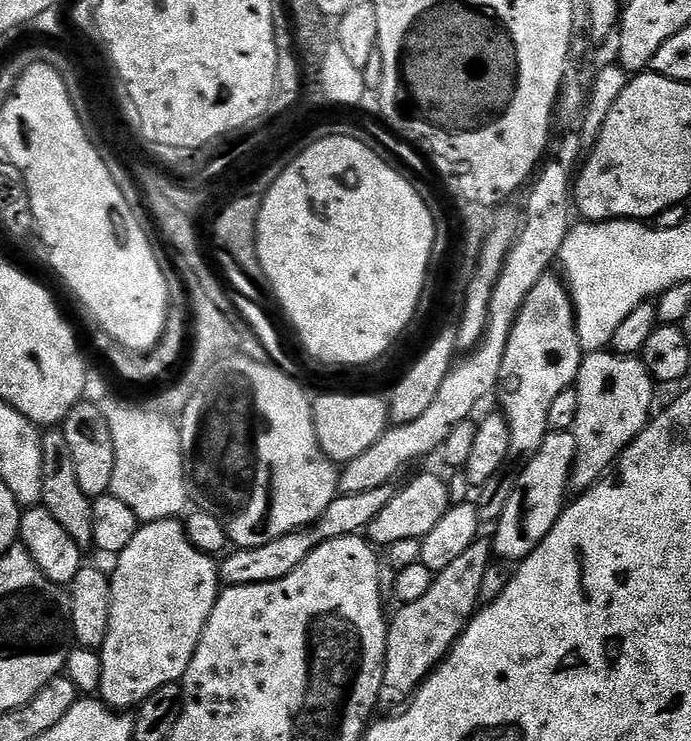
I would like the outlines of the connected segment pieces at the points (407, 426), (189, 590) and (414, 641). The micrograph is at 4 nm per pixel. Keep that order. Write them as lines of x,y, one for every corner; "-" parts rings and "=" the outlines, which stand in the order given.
558,158
545,161
537,174
533,177
529,185
528,198
522,207
522,219
520,222
520,230
516,234
516,241
512,243
506,262
502,266
502,274
498,278
498,282
494,286
494,292
490,298
490,306
488,307
488,321
486,322
486,330
484,337
475,348
467,353
468,360
461,359
459,363
449,372
448,377
442,382
442,386
438,390
438,394
434,398
434,402
430,406
430,410
426,410
426,414
422,414
422,418
414,418
414,422
406,422
405,424
397,424
389,427
383,436
378,438
378,442
374,442
374,446
370,446
370,450
358,454
358,458
354,458
346,465
343,465
342,471
338,476
338,488
343,494
362,494
366,490
378,490
382,486
392,484
395,476
403,470
407,464
412,464
415,460
420,460
423,456
439,453
441,446
446,442
446,438
450,438
450,430
454,430
454,426
458,426
458,422
469,419
473,415
472,411
487,398
488,395
497,391
500,382
500,371
502,370
502,358
506,354
506,342
510,340
510,330
518,316
518,310
526,294
534,288
534,282
538,282
543,276
549,275
548,268
557,263
560,247
562,242
566,242
566,234
568,229
574,223
574,204
572,201
572,168
571,165
562,163
=
176,518
141,523
134,538
130,538
130,546
126,546
115,560
116,569
110,572
110,626
104,647
99,649
102,682
98,696
113,710
132,710
147,696
154,694
154,690
183,681
222,585
217,561
194,547
183,523
=
478,538
474,543
471,544
470,550
466,550
461,557
457,557
456,561
450,562
449,566
445,570
437,573
433,577
430,590
426,592
425,597
418,599
416,602
408,603
401,605
396,611
398,611
394,618
389,619
389,628
387,636
387,658
384,660
384,670
383,670
383,680
382,680
382,690
379,691
379,702
378,706
383,708
392,708
388,710
394,710
396,706
401,707
404,703
407,703
411,699
412,693
419,688
420,684
426,679
426,677
440,664
440,661
443,660
447,655
449,650
452,648
453,643
457,638
464,632
465,626
468,624
469,620
475,615
477,606
479,605
481,586
482,586
482,577
488,569
489,565
492,563
494,553
492,550
492,543
489,539

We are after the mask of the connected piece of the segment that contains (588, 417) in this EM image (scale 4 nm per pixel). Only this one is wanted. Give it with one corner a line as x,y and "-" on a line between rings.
605,350
587,353
581,359
574,387
578,394
578,418
570,430
576,439
570,488
573,493
583,494
605,479
604,471
615,465
636,435
648,425
654,412
654,381
643,359

